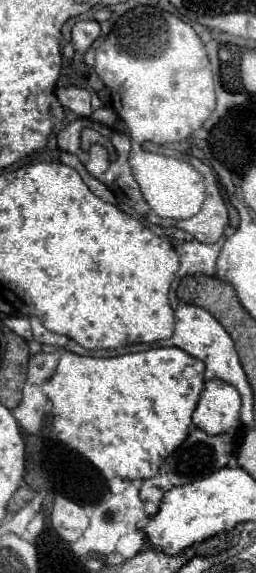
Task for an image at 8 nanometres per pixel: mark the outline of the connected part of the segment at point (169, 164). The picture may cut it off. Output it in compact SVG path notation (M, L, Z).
M144 151L144 199L154 209L158 217L164 219L190 219L194 217L204 203L204 179L202 175L186 161L178 161L166 155L148 155Z

